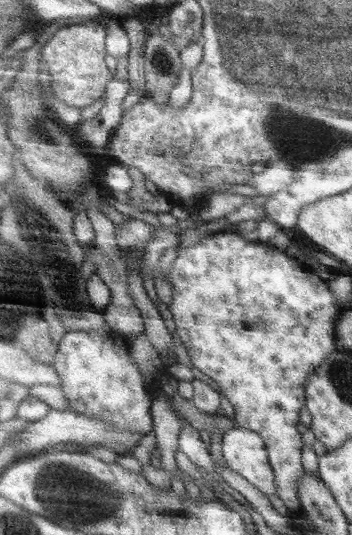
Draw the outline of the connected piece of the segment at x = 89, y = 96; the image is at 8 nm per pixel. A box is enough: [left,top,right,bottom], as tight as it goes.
[41,23,115,108]

